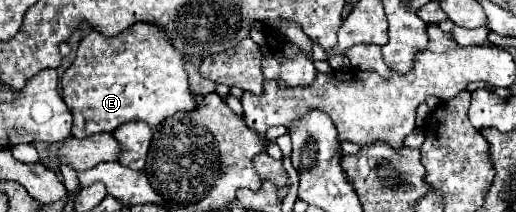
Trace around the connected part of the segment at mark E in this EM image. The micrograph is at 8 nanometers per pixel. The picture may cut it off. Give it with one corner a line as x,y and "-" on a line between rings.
133,24
127,30
115,34
113,38
105,38
101,32
91,30
77,48
77,56
73,64
61,78
63,100
73,114
73,136
85,138
99,132
113,132
117,126
133,120
147,122
149,126
157,126
165,118
171,118
175,112
191,112
195,110
195,96
187,82
183,52
171,46
171,38
167,38
165,30
155,24

